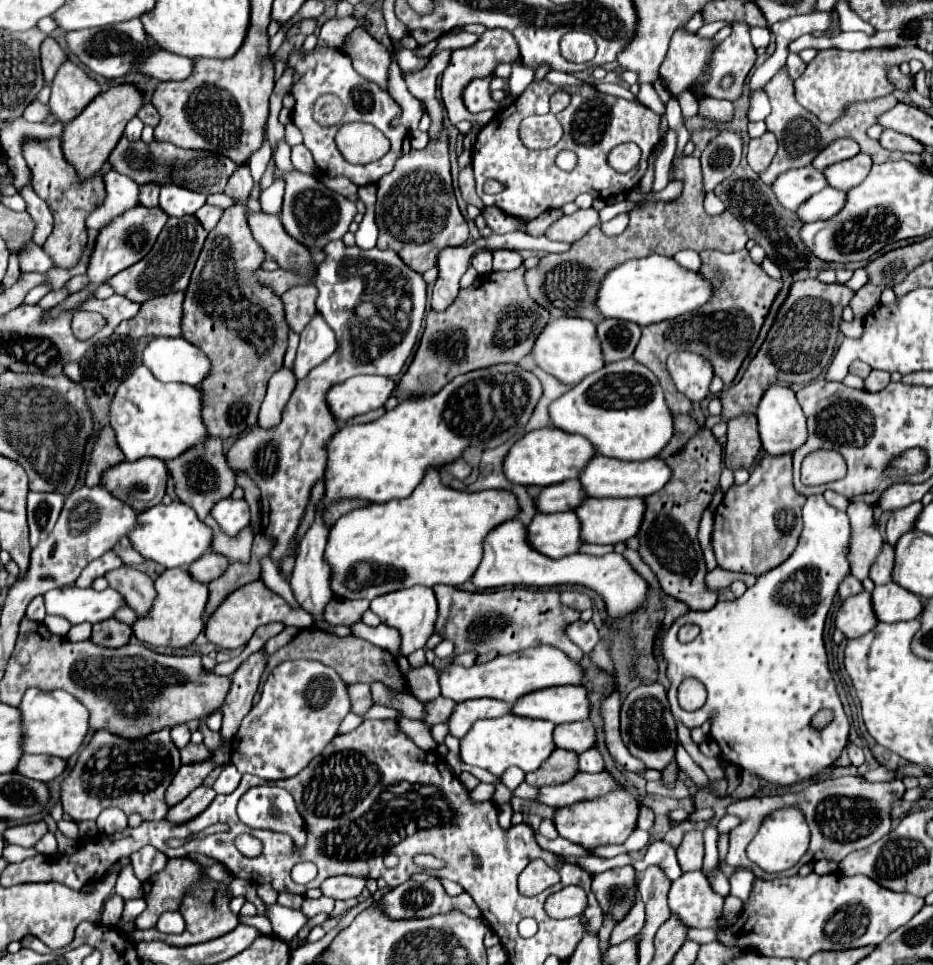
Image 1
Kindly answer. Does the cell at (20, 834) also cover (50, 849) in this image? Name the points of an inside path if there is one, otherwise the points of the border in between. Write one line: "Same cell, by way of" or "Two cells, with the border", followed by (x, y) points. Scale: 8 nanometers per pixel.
Two cells, with the border (34, 847), (41, 840), (41, 838), (48, 832), (48, 825), (44, 821)

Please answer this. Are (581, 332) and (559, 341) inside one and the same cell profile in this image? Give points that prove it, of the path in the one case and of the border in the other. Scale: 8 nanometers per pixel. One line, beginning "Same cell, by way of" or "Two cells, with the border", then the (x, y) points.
Same cell, by way of (572, 341)

